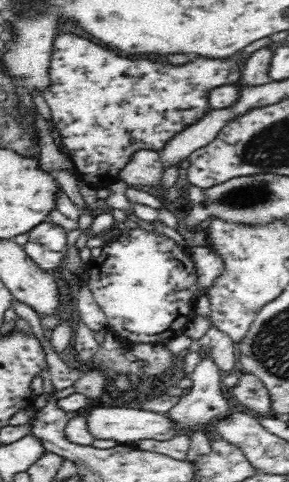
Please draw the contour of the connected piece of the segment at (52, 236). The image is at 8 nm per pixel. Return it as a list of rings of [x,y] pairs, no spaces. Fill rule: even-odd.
[[[50,221],[29,231],[25,253],[44,271],[56,269],[67,257],[67,231]]]

